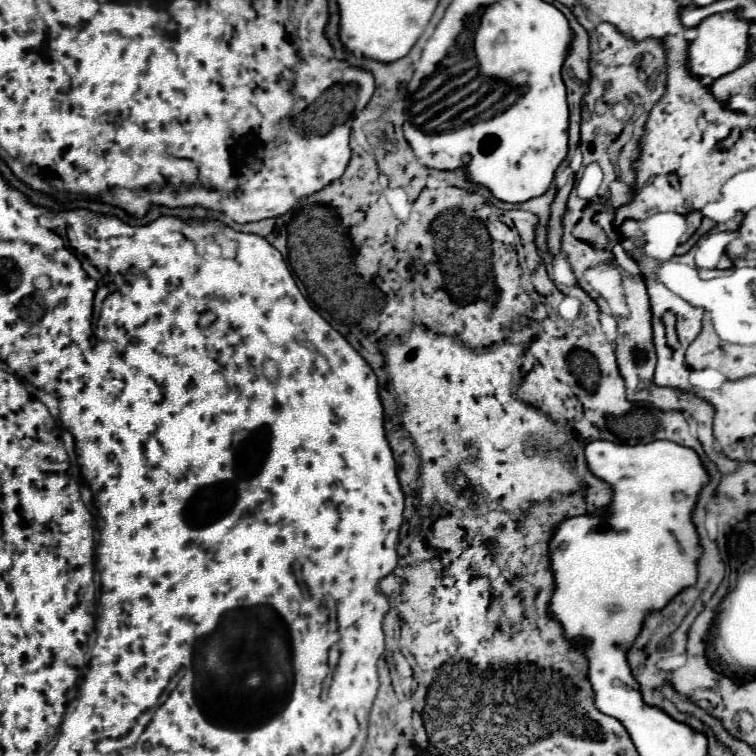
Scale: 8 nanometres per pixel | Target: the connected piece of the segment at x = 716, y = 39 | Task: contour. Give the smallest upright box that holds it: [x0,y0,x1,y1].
[689,11,751,77]

